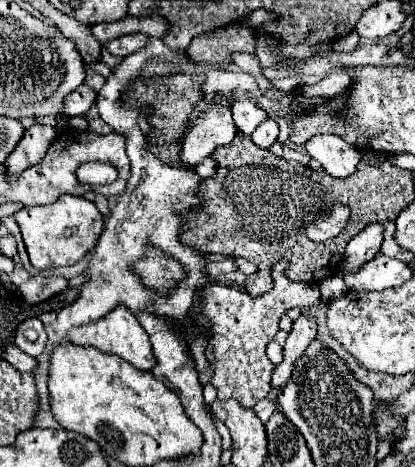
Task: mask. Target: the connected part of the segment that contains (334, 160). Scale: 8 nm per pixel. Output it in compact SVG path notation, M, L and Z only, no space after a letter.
M314 136L306 142L310 158L318 160L326 174L332 178L348 178L356 172L360 162L360 152L354 146L348 146L340 136Z

